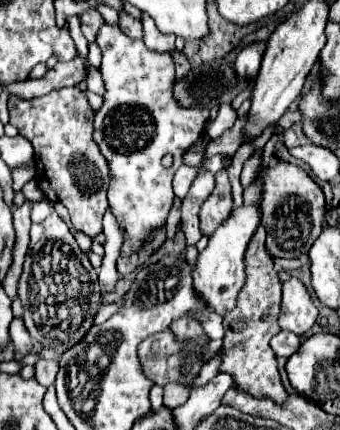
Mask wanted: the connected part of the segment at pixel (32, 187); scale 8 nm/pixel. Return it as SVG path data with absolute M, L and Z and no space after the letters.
M32 179L24 187L22 188L22 191L24 193L24 196L26 199L30 201L43 201L44 200L44 194L38 187L38 183L36 183L36 179Z

